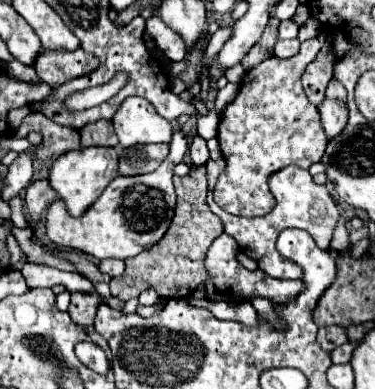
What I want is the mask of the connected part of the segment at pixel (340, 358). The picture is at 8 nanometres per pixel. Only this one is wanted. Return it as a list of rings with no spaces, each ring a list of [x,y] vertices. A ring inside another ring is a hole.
[[[344,343],[340,347],[336,347],[330,357],[332,357],[332,363],[348,363],[350,357],[352,357],[352,351],[354,351],[354,345],[352,343]]]

